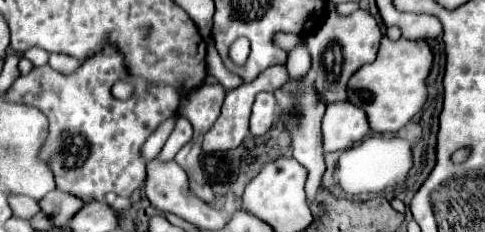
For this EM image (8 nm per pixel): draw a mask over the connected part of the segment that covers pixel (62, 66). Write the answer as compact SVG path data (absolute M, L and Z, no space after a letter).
M53 53L53 55L49 57L49 65L51 65L55 71L59 71L59 73L69 75L69 73L73 73L73 71L79 67L79 61L77 61L75 57L67 57L67 55L57 55L57 53Z

